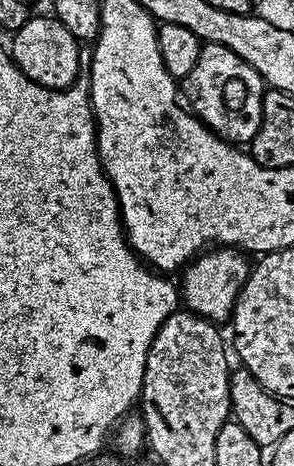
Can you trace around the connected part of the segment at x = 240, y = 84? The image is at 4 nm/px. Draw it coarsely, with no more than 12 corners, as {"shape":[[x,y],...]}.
{"shape":[[206,43],[186,105],[214,134],[249,144],[265,83],[236,52]]}

